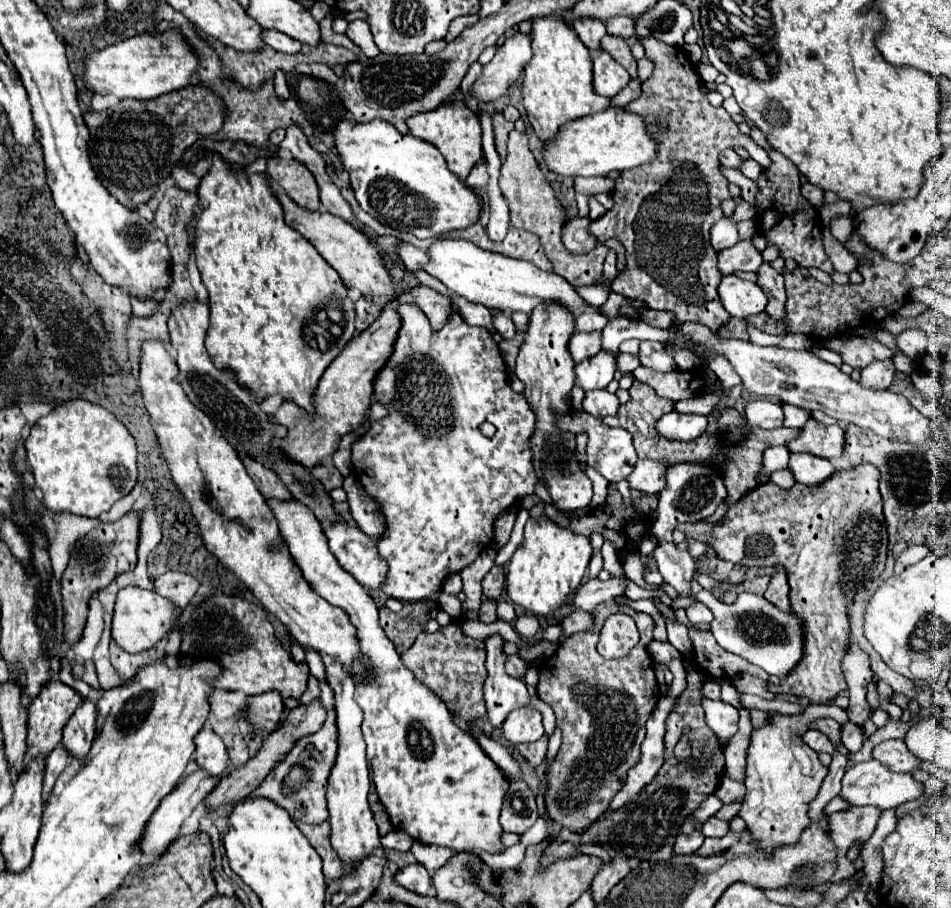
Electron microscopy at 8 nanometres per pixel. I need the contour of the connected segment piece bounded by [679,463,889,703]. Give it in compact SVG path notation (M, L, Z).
M861 463L851 469L835 471L829 481L821 483L821 487L805 487L803 483L795 483L789 491L777 487L775 483L757 485L753 491L741 497L737 505L727 511L723 521L707 525L707 523L685 523L679 529L685 529L687 537L709 543L719 559L739 563L739 565L783 565L791 583L791 611L803 623L803 657L793 667L793 671L783 677L777 689L781 693L793 693L799 697L807 697L811 703L825 703L845 691L845 677L841 671L841 655L845 655L845 647L849 647L849 621L847 607L853 601L855 589L865 583L865 579L879 579L885 569L887 559L887 527L883 515L883 503L879 493L881 471L877 467Z

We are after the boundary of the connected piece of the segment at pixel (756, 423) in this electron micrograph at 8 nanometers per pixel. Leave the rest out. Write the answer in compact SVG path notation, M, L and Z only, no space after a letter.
M751 401L745 407L745 417L749 421L749 425L753 427L763 427L763 429L775 429L783 425L783 405L779 403L771 403L771 401Z

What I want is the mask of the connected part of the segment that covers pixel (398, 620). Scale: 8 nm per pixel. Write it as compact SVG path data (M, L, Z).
M405 601L399 613L393 613L383 607L379 611L379 625L383 627L385 635L393 641L395 649L399 653L405 653L429 623L433 611L439 611L439 605L433 605L433 601Z

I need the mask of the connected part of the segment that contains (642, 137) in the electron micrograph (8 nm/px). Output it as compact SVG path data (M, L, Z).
M607 107L601 113L579 117L561 127L557 139L553 139L543 153L547 167L553 173L567 177L595 177L611 171L625 171L651 163L657 157L657 139L647 131L643 115L631 113L625 107Z

